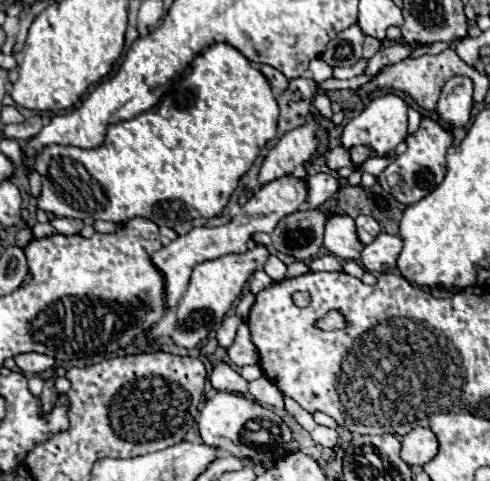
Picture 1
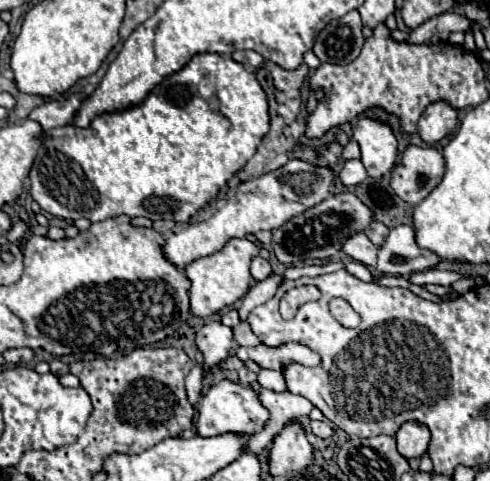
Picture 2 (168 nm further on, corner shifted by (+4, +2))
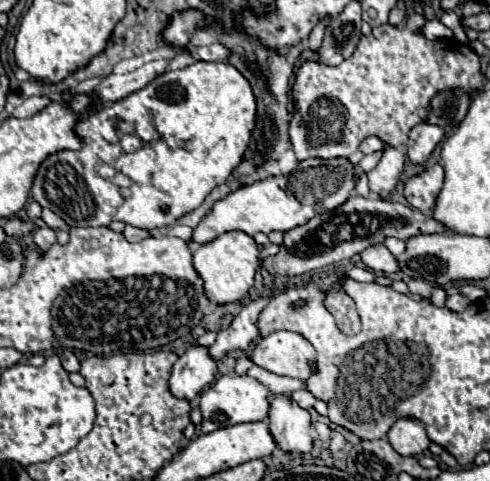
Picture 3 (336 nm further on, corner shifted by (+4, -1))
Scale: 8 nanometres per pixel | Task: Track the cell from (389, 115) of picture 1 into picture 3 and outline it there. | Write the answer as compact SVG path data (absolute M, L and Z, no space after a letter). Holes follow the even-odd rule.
M384 147L380 163L368 173L370 191L380 197L388 197L398 183L402 167L404 167L404 153L394 147Z

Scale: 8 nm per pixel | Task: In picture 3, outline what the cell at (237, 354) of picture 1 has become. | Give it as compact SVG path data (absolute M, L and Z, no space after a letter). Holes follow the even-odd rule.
M276 331L256 343L250 359L270 373L306 379L314 369L316 351L302 335Z

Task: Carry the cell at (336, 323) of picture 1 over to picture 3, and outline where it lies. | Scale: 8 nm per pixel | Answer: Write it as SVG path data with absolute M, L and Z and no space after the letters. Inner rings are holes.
M334 285L330 289L324 305L334 315L336 325L344 335L356 335L360 331L360 317L356 313L354 301L346 293L342 293L338 289L340 289L338 285Z

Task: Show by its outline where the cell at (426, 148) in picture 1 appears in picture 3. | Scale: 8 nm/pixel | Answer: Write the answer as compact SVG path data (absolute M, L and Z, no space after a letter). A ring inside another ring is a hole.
M434 163L432 167L424 169L422 173L412 175L404 183L404 197L414 209L418 209L422 213L430 213L440 189L442 189L442 183L444 183L444 169L438 163Z

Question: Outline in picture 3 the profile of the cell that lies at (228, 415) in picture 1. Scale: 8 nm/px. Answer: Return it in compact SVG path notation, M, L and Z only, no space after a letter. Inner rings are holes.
M220 375L202 395L200 395L200 409L202 409L202 431L212 433L222 427L238 425L238 423L254 423L264 421L268 417L268 389L248 375Z

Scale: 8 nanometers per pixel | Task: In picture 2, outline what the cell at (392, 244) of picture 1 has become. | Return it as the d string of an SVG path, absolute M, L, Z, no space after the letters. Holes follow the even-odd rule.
M396 226L390 230L386 244L378 250L378 266L380 274L392 276L408 276L412 272L422 272L434 268L442 262L442 258L426 248L416 244L416 234L412 226Z

